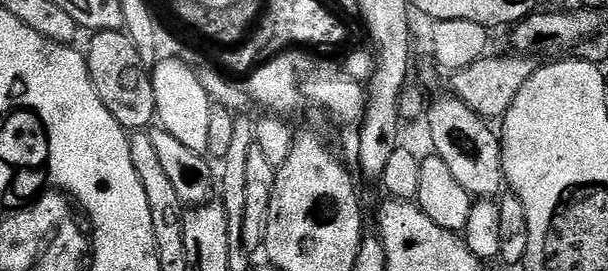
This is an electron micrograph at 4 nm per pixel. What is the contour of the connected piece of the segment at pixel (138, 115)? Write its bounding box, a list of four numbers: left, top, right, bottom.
[85,30,157,132]

